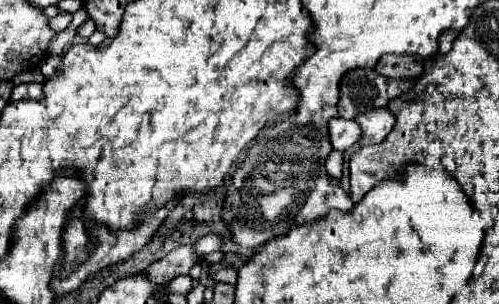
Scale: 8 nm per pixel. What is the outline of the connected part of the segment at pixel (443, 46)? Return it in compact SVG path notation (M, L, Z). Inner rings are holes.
M447 30L447 32L443 32L443 34L439 36L439 54L441 54L441 56L445 56L445 54L449 52L449 48L453 46L455 36L459 36L459 32L455 32L455 30Z

